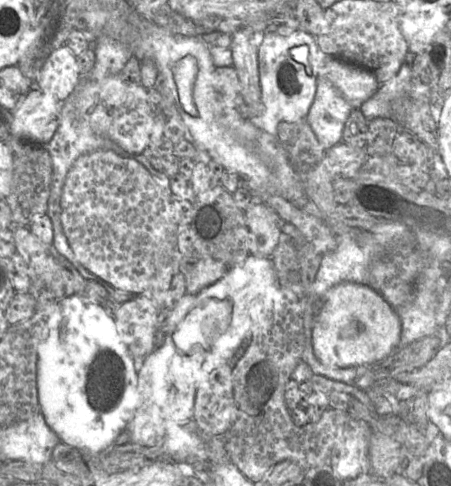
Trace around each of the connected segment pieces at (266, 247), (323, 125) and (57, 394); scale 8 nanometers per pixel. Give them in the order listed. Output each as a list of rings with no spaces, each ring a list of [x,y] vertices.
[[[262,201],[249,206],[245,215],[249,230],[250,254],[257,257],[271,257],[282,235],[280,220]]]
[[[323,75],[317,77],[313,103],[306,120],[324,152],[342,142],[342,132],[354,108]]]
[[[84,293],[59,299],[51,305],[52,316],[47,321],[47,333],[43,333],[42,341],[38,346],[37,387],[40,411],[48,427],[59,437],[61,442],[94,453],[103,453],[112,446],[120,432],[128,427],[131,418],[141,402],[138,372],[135,369],[134,358],[118,333],[114,316],[103,305],[93,302]]]

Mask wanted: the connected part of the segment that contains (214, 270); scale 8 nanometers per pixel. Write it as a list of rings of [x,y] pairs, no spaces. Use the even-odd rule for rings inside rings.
[[[200,257],[191,270],[183,273],[186,276],[187,293],[199,293],[220,280],[228,269],[229,267],[221,261]]]

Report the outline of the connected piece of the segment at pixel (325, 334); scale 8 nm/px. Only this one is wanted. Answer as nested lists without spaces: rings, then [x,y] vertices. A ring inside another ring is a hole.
[[[340,283],[326,293],[314,321],[312,344],[315,356],[325,366],[343,368],[369,365],[390,356],[398,347],[401,322],[394,309],[372,287],[357,283]]]

